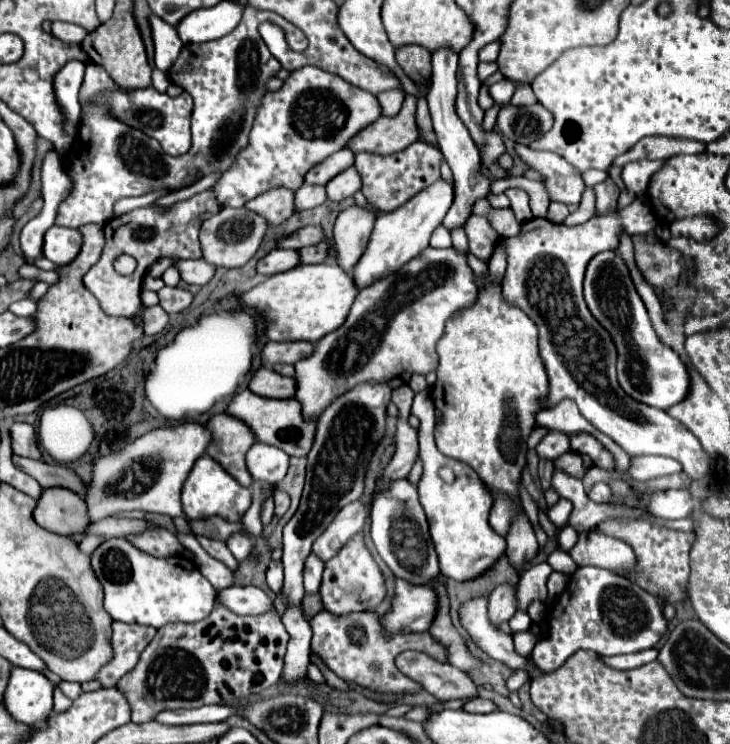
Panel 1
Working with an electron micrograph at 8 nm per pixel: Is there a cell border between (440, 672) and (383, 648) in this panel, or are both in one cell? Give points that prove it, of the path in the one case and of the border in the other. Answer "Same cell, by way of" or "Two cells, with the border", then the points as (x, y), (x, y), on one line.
Two cells, with the border (420, 685), (397, 669), (395, 659), (399, 653), (408, 650), (422, 651), (439, 661), (447, 662)

